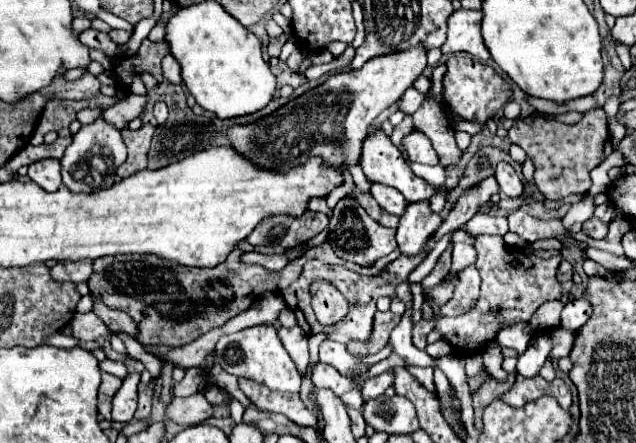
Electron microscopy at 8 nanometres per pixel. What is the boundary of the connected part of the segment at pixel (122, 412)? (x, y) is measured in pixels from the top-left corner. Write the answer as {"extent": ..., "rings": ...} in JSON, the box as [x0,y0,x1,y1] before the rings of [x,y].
{"extent":[112,372,140,424],"rings":[[[132,372],[120,386],[120,390],[116,392],[112,404],[112,420],[114,422],[122,422],[128,424],[134,418],[136,412],[136,386],[140,382],[140,374]]]}

